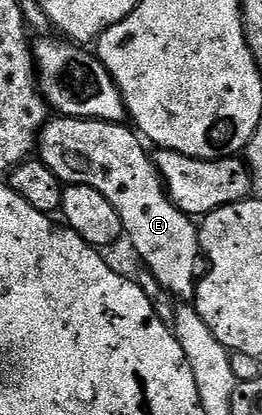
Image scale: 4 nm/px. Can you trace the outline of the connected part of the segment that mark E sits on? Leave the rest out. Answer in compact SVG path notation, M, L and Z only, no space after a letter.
M63 115L55 119L47 119L36 145L37 155L46 163L48 170L52 170L52 174L56 174L56 178L60 178L63 185L79 184L92 186L92 190L100 190L100 194L104 194L104 198L112 202L116 214L120 214L125 239L130 239L131 246L138 251L139 258L150 267L150 272L158 279L159 286L167 288L174 296L193 297L200 279L200 228L170 200L165 181L159 174L149 149L147 152L144 148L145 143L139 133L125 123Z

